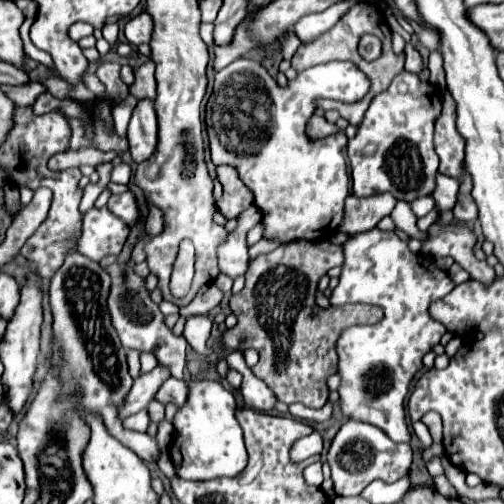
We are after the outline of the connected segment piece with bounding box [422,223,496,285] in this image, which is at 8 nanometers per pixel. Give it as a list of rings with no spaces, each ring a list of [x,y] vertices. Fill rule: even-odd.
[[[436,223],[428,231],[428,241],[422,247],[422,253],[428,257],[454,257],[456,263],[460,263],[474,281],[480,281],[482,285],[490,285],[494,281],[494,269],[486,261],[478,261],[472,253],[472,247],[476,243],[476,235],[468,231],[464,225],[448,225],[438,227]]]

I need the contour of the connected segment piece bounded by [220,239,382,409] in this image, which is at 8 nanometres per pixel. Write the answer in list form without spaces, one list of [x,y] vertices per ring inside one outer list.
[[[328,239],[284,243],[250,263],[244,289],[230,299],[238,323],[220,335],[220,345],[258,349],[260,361],[252,367],[252,373],[286,405],[302,403],[320,409],[328,401],[326,381],[338,371],[336,343],[342,331],[352,325],[372,325],[382,319],[382,311],[372,305],[330,305],[322,309],[314,303],[320,277],[328,269],[342,265],[342,261],[342,247]]]

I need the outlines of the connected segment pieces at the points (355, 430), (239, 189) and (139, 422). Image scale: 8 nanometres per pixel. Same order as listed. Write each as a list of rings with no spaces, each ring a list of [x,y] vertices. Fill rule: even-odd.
[[[346,421],[336,437],[332,439],[328,451],[328,463],[332,469],[332,481],[336,495],[358,495],[368,483],[380,479],[384,483],[394,483],[408,475],[412,463],[412,449],[408,443],[394,443],[382,429],[362,423],[362,421]]]
[[[220,165],[216,169],[218,173],[218,179],[220,183],[224,185],[224,195],[220,199],[220,211],[232,219],[232,217],[238,217],[246,207],[252,205],[254,201],[254,195],[250,189],[246,189],[246,185],[242,183],[236,167],[232,165]]]
[[[146,409],[142,413],[136,413],[136,415],[130,415],[124,419],[124,427],[132,429],[132,431],[146,431],[148,423],[150,423],[150,417],[148,417]]]

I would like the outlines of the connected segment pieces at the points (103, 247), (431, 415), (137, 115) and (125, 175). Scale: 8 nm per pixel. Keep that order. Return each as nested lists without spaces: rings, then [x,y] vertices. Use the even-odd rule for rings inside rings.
[[[106,207],[90,209],[84,215],[84,229],[78,241],[78,253],[92,261],[102,261],[106,255],[118,255],[128,237],[128,225],[114,217]]]
[[[435,411],[426,413],[421,421],[428,427],[432,437],[432,444],[442,443],[443,424],[440,415]]]
[[[138,99],[128,125],[128,145],[134,163],[146,161],[154,153],[156,143],[158,143],[158,125],[154,113],[154,101]]]
[[[120,163],[120,165],[116,165],[114,169],[112,169],[112,173],[110,173],[110,181],[112,183],[128,183],[130,181],[130,175],[132,175],[132,169],[126,165],[126,163]]]

